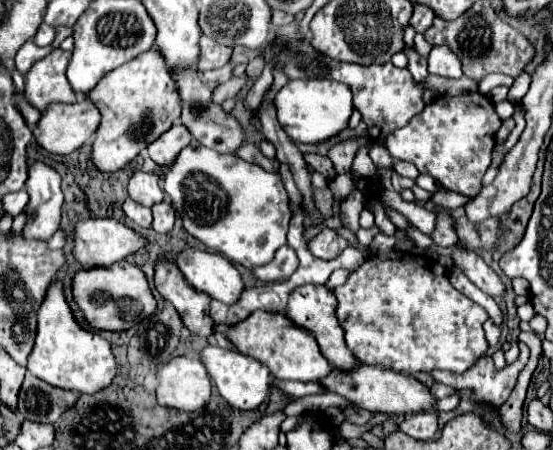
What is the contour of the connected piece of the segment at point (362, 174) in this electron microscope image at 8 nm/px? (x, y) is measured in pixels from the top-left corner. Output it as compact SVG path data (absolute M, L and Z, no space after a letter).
M373 144L357 150L355 160L353 160L353 166L351 166L351 174L353 174L355 178L373 178L373 176L375 176L377 168L371 164L371 158L369 158L371 146L373 146Z

